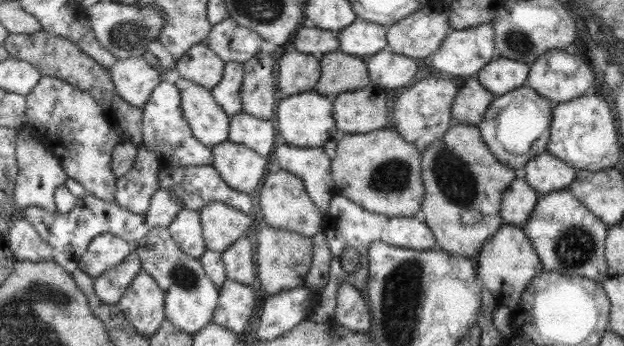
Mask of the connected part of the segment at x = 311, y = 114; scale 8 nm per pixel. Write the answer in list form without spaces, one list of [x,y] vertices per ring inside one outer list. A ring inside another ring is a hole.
[[[305,92],[294,96],[280,96],[276,121],[278,121],[278,139],[290,146],[298,148],[319,148],[332,160],[336,156],[336,147],[344,132],[336,127],[333,115],[332,99],[317,92]]]

